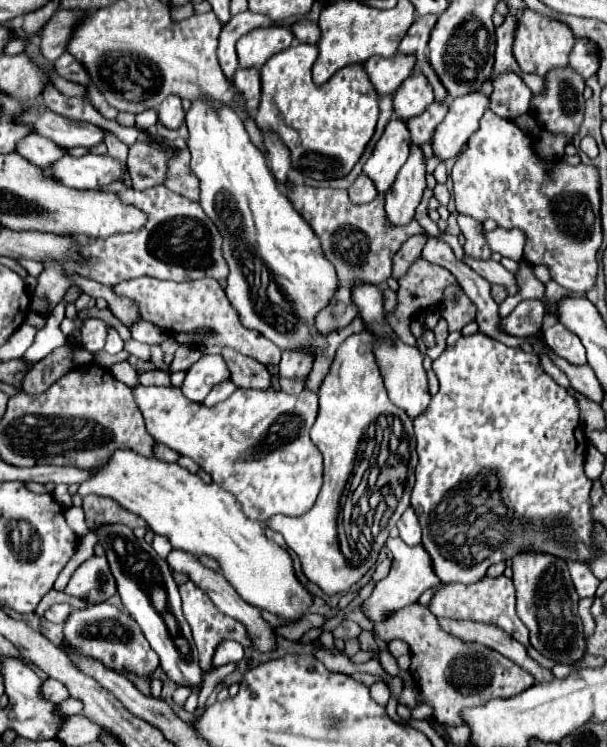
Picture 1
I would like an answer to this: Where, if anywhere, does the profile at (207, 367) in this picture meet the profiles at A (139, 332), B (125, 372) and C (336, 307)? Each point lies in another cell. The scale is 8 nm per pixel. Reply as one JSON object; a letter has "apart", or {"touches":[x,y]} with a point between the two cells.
{"A":"apart","B":"apart","C":"apart"}

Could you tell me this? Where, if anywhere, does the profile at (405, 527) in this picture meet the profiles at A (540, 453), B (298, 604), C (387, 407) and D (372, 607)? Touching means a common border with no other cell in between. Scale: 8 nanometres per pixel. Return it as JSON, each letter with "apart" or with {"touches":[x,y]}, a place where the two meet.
{"A":{"touches":[419,522]},"B":"apart","C":{"touches":[401,515]},"D":{"touches":[408,543]}}

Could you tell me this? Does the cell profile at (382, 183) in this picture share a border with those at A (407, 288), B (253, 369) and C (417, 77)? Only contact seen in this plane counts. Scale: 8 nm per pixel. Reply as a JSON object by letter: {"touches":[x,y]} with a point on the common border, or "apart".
{"A":"apart","B":"apart","C":{"touches":[400,117]}}

